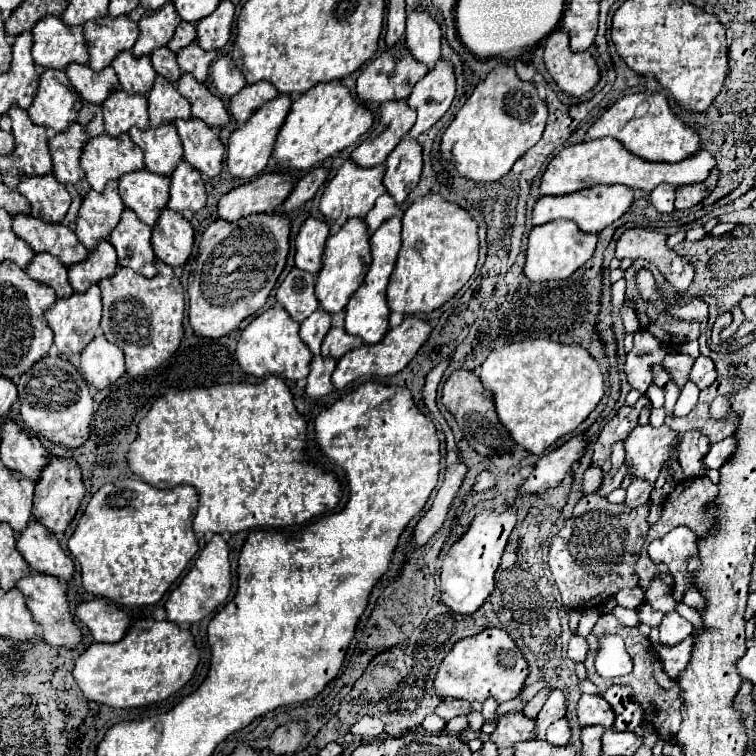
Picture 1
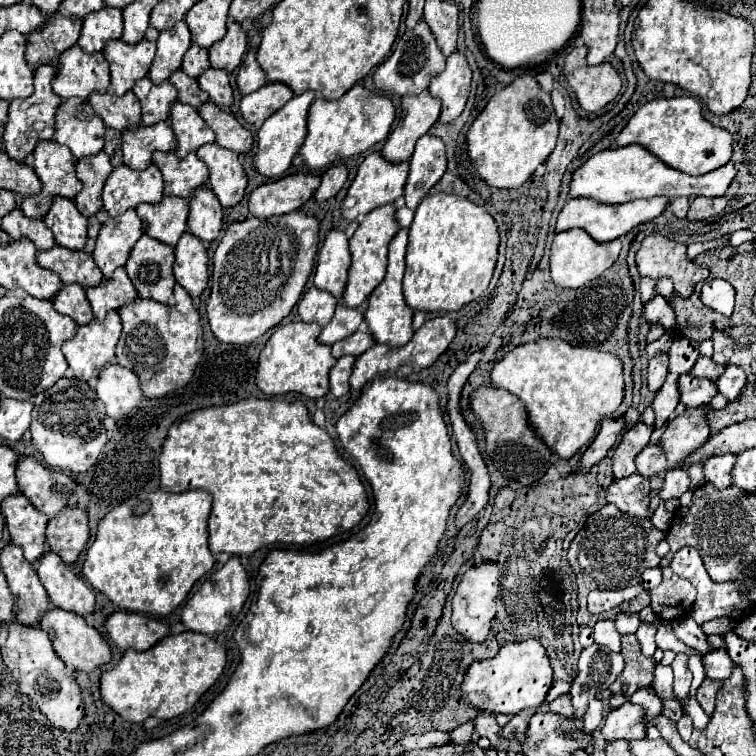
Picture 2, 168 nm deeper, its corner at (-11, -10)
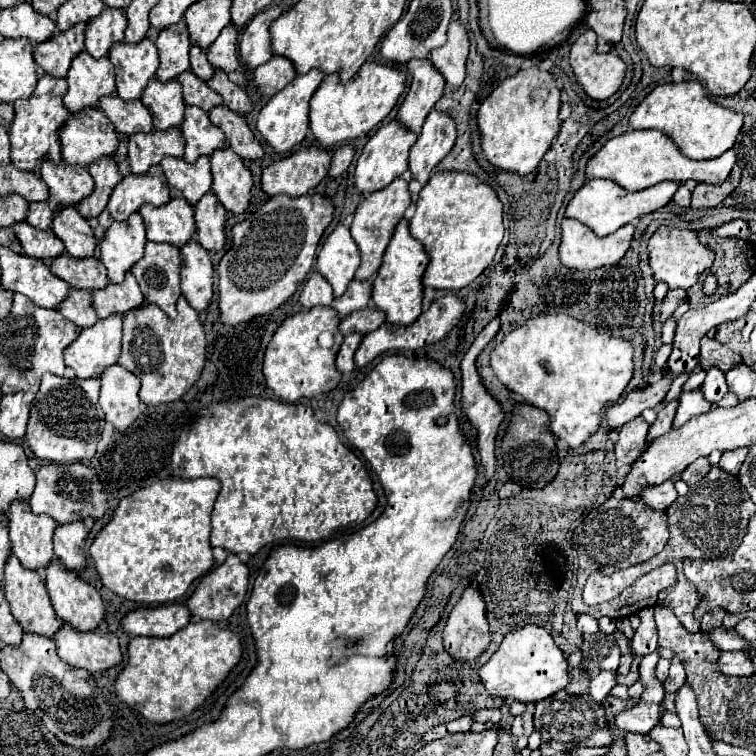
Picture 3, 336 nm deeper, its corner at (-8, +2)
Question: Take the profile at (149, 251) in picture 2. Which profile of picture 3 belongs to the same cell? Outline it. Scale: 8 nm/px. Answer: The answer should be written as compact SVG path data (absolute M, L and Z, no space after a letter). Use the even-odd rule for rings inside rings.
M146 242L144 256L132 266L144 298L160 306L170 318L176 316L180 290L180 254L172 244Z

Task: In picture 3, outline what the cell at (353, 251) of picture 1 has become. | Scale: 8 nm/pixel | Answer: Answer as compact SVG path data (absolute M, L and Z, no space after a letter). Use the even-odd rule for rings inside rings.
M396 178L392 184L388 184L386 188L382 188L380 192L372 192L368 194L360 206L356 208L354 212L354 222L350 226L350 232L352 232L352 238L354 242L358 244L360 248L360 254L362 254L362 262L356 270L356 280L368 280L370 276L376 274L380 262L382 262L382 254L390 242L390 236L392 236L392 230L394 230L394 224L398 224L406 212L406 208L410 206L410 192L408 192L408 182L404 182L402 178Z

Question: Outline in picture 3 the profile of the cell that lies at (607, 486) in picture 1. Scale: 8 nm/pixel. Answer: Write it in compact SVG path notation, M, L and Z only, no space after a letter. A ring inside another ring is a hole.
M678 400L666 404L666 406L658 406L658 418L656 422L650 426L648 430L648 442L652 442L652 438L658 438L658 434L668 434L670 428L672 428L672 420L674 420L674 412L676 412L676 404Z

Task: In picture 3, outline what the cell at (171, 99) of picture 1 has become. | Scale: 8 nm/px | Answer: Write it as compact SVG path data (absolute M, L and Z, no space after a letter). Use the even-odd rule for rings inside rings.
M188 106L184 110L184 122L180 126L184 140L186 140L186 148L184 148L184 160L192 162L196 160L196 156L210 156L216 148L224 148L224 134L220 132L220 128L216 128L210 120L208 120L208 112L204 112L198 106Z

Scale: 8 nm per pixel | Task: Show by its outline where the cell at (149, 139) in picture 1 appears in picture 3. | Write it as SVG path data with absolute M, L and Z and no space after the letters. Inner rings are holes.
M164 156L160 166L168 180L172 198L186 198L190 204L196 204L196 200L200 200L200 196L204 196L212 186L208 156L200 156L194 164L182 158Z

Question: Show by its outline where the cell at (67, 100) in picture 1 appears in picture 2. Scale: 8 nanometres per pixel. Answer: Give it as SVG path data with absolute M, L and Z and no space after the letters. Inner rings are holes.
M65 100L55 120L55 142L65 144L79 160L103 150L105 124L85 100Z

